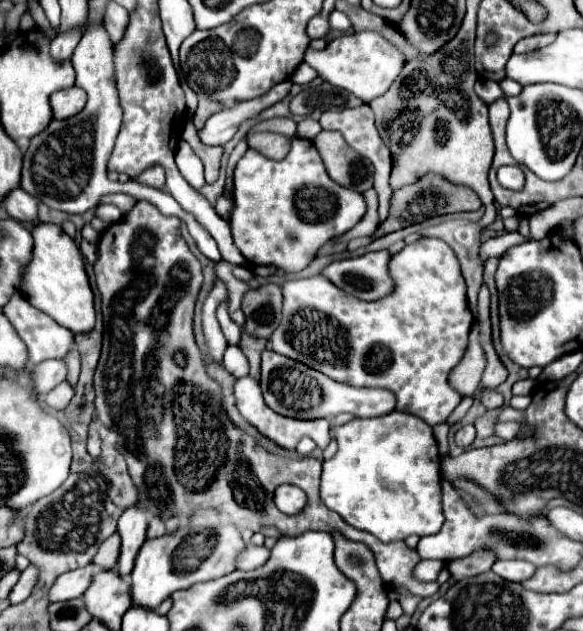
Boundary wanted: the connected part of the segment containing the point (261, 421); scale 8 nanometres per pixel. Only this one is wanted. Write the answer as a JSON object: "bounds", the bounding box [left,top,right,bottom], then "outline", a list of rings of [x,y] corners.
{"bounds":[234,377,330,449],"outline":[[[242,377],[236,381],[236,387],[234,387],[234,393],[236,393],[236,405],[240,409],[240,413],[260,431],[264,433],[266,437],[270,437],[272,441],[276,441],[278,445],[286,447],[286,449],[294,449],[298,445],[298,441],[302,437],[312,437],[316,441],[316,445],[320,449],[324,449],[328,443],[330,443],[330,423],[328,419],[310,419],[310,421],[304,421],[304,419],[288,419],[288,417],[282,417],[282,415],[276,415],[276,411],[272,411],[264,399],[262,399],[262,391],[260,391],[260,385],[252,379],[252,377]]]}

